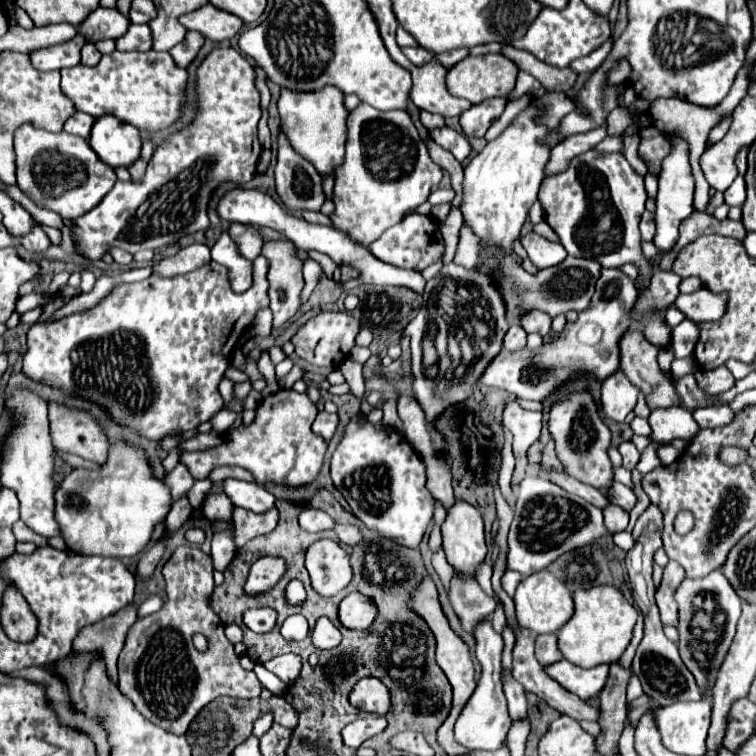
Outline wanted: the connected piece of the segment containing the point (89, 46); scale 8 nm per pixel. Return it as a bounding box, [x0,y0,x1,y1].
[82,43,102,67]

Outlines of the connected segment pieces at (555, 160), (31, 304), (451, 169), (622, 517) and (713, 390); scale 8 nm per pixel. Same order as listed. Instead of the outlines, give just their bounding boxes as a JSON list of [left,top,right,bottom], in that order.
[[546,125,606,175],[16,293,50,313],[428,139,464,207],[604,503,628,533],[694,366,736,395]]

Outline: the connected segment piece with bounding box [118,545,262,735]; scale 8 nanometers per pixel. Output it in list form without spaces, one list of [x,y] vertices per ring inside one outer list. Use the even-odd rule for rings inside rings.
[[[187,545],[176,547],[174,555],[164,565],[164,579],[166,579],[166,603],[158,613],[152,613],[144,619],[138,619],[122,647],[118,657],[118,675],[120,675],[120,691],[134,703],[134,707],[154,725],[162,729],[184,735],[192,719],[200,713],[204,705],[214,701],[216,697],[228,695],[236,699],[254,699],[262,693],[262,683],[258,681],[254,671],[246,671],[240,665],[240,655],[234,651],[234,645],[226,639],[224,627],[220,617],[210,609],[210,595],[214,589],[214,566],[210,555],[205,554],[196,547]],[[204,633],[208,637],[210,649],[200,653],[192,645],[192,635]]]

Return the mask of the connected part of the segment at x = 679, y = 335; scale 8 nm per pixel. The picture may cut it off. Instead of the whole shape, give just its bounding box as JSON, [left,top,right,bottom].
[670,321,698,359]

